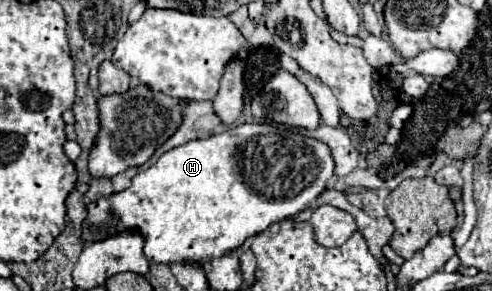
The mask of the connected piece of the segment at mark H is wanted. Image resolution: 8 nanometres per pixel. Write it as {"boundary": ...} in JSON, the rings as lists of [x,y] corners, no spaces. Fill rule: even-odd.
{"boundary":[[[244,123],[220,135],[194,139],[166,151],[152,167],[138,171],[128,189],[88,203],[80,239],[94,243],[122,231],[138,231],[144,237],[144,255],[150,263],[208,263],[238,249],[248,237],[262,233],[272,223],[310,207],[332,175],[334,161],[324,143],[294,133],[290,127]]]}

